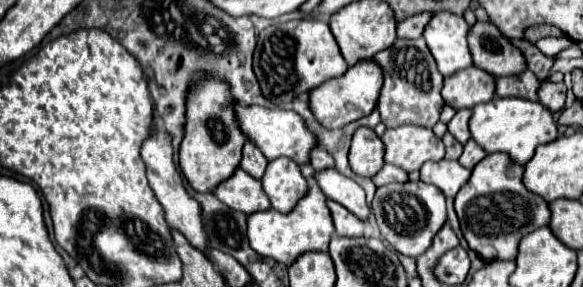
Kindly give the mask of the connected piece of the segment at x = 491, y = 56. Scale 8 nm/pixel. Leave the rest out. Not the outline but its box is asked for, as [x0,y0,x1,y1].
[469,22,525,76]

